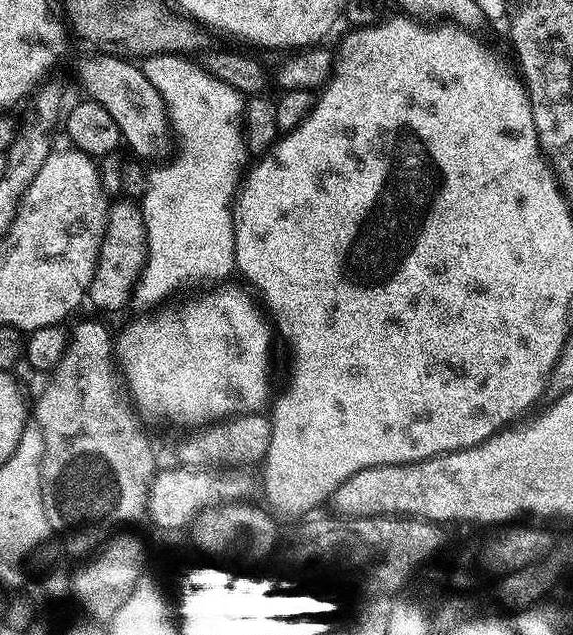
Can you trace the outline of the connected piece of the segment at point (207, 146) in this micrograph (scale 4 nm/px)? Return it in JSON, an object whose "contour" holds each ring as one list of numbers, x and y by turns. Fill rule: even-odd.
{"contour":[[150,55,140,63,140,68,161,93,172,131,183,148,181,158,171,166,152,171,146,194,139,202,145,217,149,251,135,287,135,298,145,306,153,306,188,282,221,282,229,273,234,273,233,199,243,176,247,151,243,133,243,95,231,88,231,84,215,80,215,76,196,63,189,64,180,55]]}

